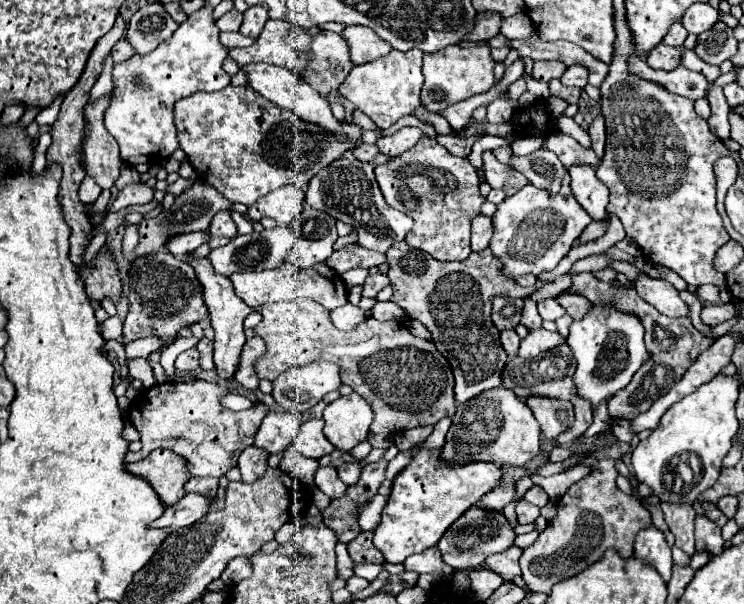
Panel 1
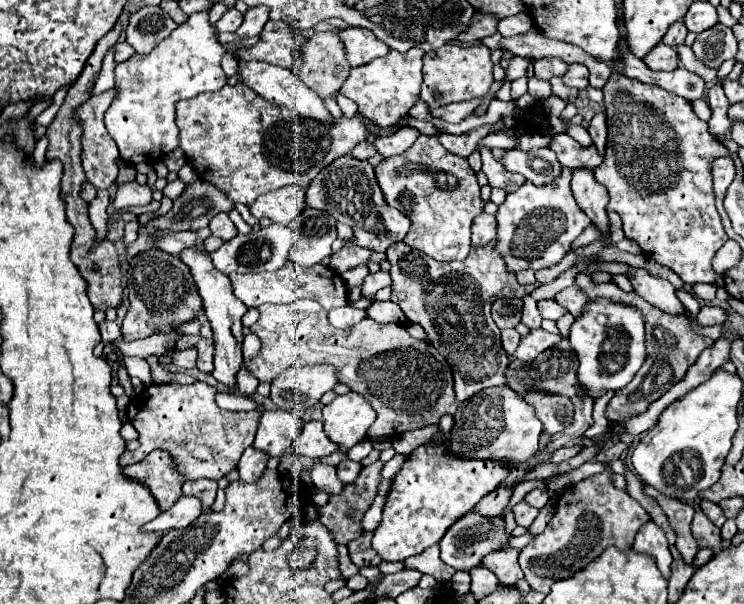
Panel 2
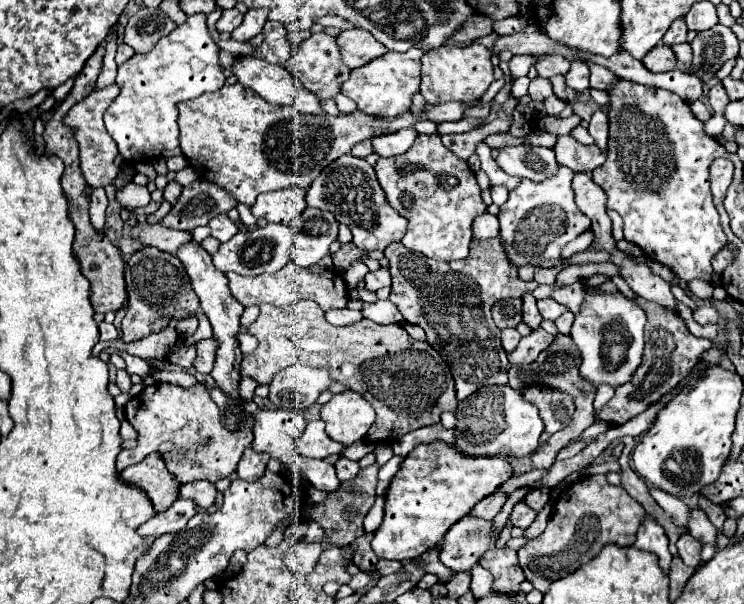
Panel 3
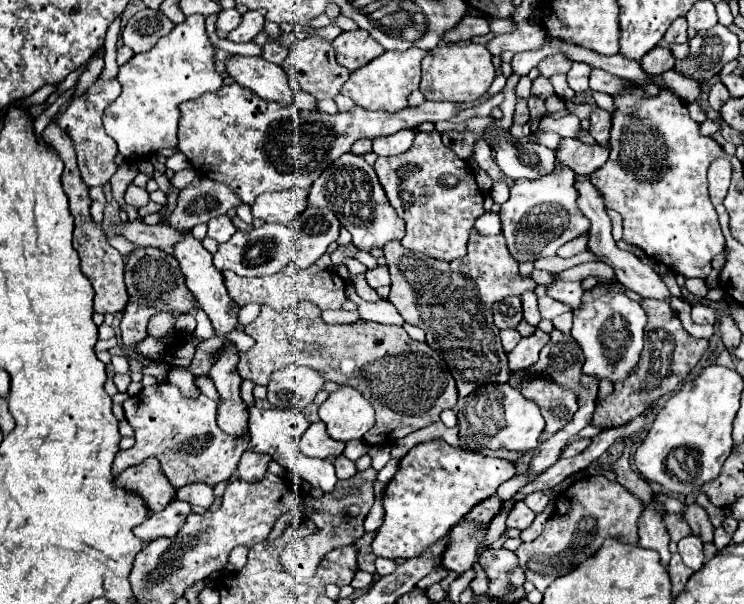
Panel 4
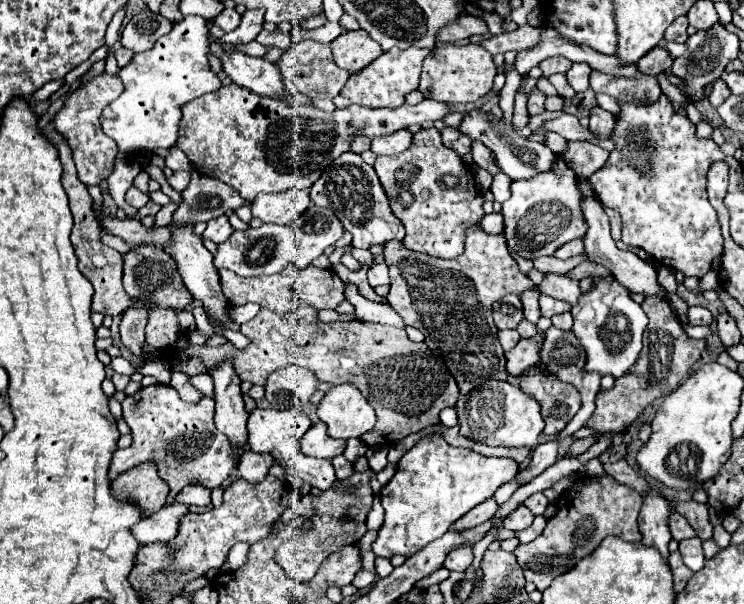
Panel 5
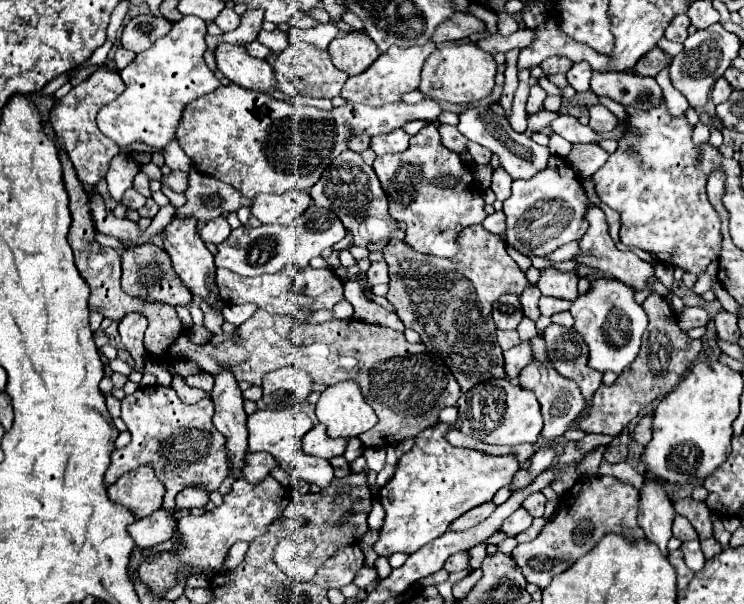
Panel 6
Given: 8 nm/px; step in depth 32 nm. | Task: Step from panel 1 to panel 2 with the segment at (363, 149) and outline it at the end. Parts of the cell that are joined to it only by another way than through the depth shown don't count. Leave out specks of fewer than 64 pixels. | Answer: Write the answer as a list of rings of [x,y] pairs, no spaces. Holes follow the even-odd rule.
[[[360,142],[352,152],[350,152],[354,158],[358,160],[368,160],[376,154],[376,146],[374,144],[368,144],[368,142]]]

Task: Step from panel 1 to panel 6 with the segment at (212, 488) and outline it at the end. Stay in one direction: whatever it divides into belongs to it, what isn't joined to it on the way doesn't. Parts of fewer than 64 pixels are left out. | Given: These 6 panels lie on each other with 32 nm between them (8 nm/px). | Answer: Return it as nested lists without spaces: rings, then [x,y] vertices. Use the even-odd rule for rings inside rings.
[[[188,486],[176,496],[176,506],[190,510],[190,508],[204,508],[210,502],[210,494],[204,488]]]

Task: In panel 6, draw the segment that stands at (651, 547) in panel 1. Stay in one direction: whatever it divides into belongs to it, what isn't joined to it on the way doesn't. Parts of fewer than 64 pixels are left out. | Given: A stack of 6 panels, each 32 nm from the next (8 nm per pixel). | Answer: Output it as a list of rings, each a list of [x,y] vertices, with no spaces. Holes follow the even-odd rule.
[[[646,480],[644,488],[640,490],[640,512],[638,524],[646,534],[648,542],[654,542],[662,554],[668,554],[666,544],[672,538],[672,516],[674,516],[672,502],[668,500],[662,484],[656,480]]]

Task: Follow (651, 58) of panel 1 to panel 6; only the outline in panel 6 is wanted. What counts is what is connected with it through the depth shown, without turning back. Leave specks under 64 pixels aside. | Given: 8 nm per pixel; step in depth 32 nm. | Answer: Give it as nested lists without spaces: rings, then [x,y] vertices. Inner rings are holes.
[[[652,48],[646,56],[642,56],[638,60],[638,64],[634,68],[636,68],[636,74],[640,74],[640,76],[656,76],[660,70],[664,70],[668,66],[670,66],[670,58],[666,56],[666,52],[660,48]]]

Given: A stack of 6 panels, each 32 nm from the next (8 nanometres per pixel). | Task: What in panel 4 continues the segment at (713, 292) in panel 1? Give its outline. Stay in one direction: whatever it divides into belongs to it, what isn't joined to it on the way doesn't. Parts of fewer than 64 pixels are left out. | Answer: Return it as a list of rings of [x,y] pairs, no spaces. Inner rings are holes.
[[[692,278],[692,280],[688,280],[688,282],[686,282],[686,288],[688,288],[696,298],[706,298],[706,294],[710,292],[710,288],[706,286],[706,282],[700,280],[700,278]]]

